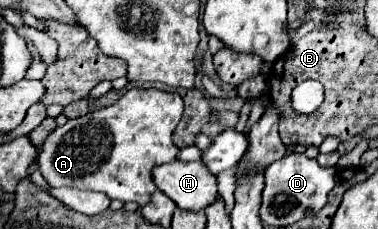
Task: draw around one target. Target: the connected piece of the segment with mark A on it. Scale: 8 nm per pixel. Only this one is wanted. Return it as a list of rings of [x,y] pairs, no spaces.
[[[131,89],[115,105],[95,109],[83,117],[69,119],[63,127],[57,127],[41,145],[37,167],[51,187],[93,189],[105,193],[109,199],[119,199],[123,203],[135,201],[139,207],[143,207],[147,205],[147,201],[151,201],[151,193],[157,189],[151,177],[153,167],[177,161],[179,149],[173,145],[171,135],[181,115],[183,99],[179,95],[165,93],[159,89]]]

